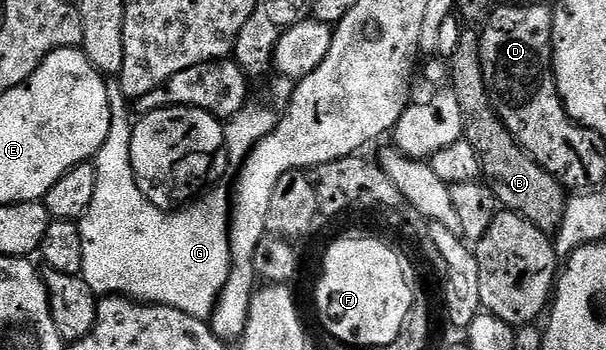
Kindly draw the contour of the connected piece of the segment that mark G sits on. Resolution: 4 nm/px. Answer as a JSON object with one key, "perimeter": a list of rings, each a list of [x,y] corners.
{"perimeter":[[[118,78],[107,79],[107,96],[111,106],[109,137],[103,139],[101,149],[93,160],[97,173],[97,189],[93,192],[93,205],[78,220],[81,249],[83,250],[82,276],[95,291],[96,296],[125,295],[141,303],[163,303],[173,309],[181,309],[193,317],[210,320],[219,300],[221,289],[231,272],[229,249],[229,191],[223,185],[215,185],[190,205],[170,213],[154,207],[141,193],[131,164],[132,112],[129,100],[121,93]]]}

